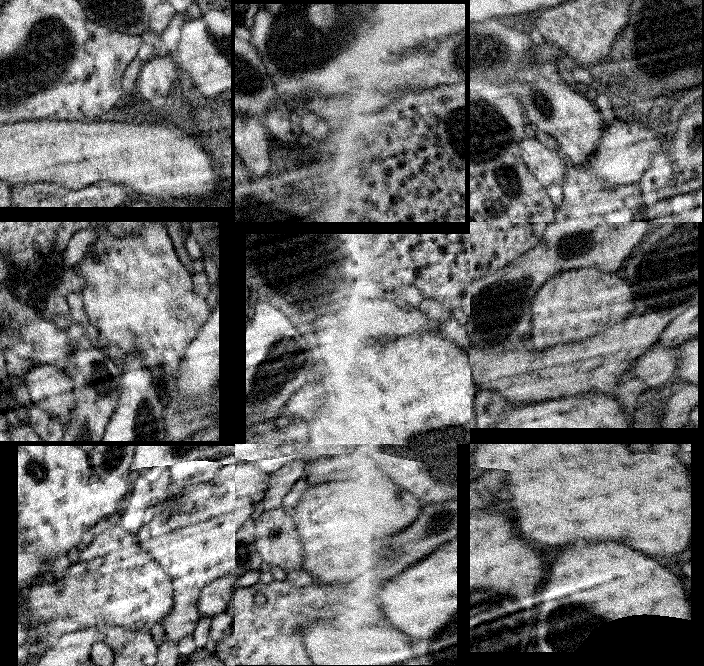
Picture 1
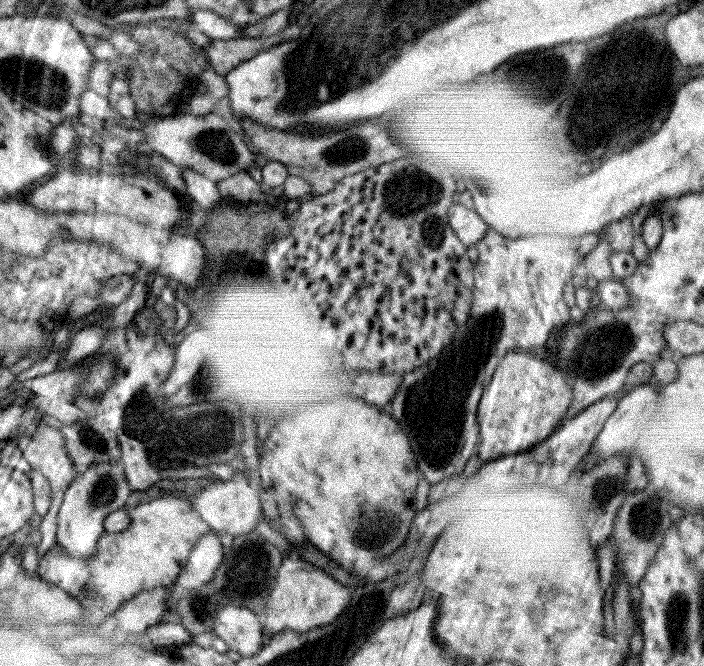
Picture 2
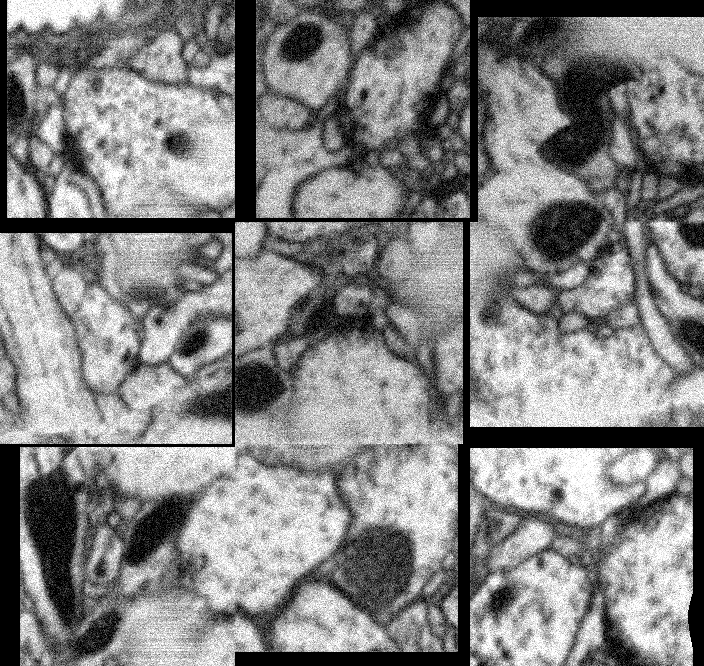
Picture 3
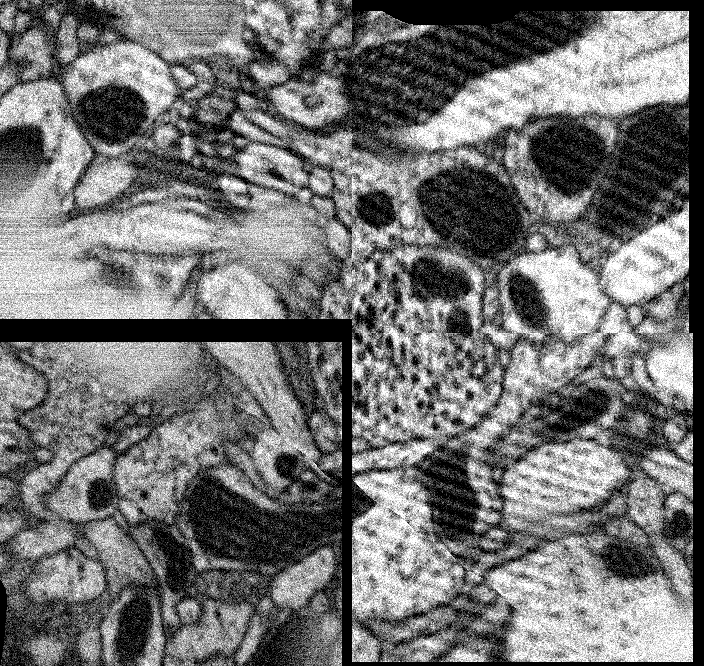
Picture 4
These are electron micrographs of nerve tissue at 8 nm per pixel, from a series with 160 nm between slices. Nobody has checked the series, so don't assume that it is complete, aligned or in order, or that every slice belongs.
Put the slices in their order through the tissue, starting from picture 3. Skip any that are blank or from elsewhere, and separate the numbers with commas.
3, 1, 2, 4

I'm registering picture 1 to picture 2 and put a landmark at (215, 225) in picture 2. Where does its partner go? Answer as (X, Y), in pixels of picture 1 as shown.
(257, 181)

